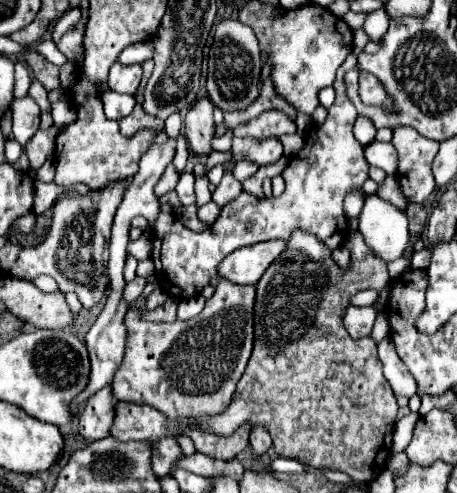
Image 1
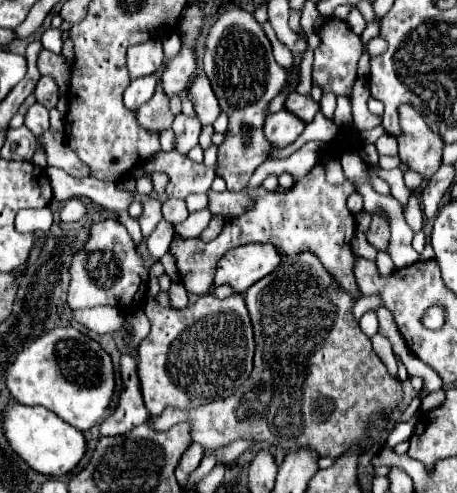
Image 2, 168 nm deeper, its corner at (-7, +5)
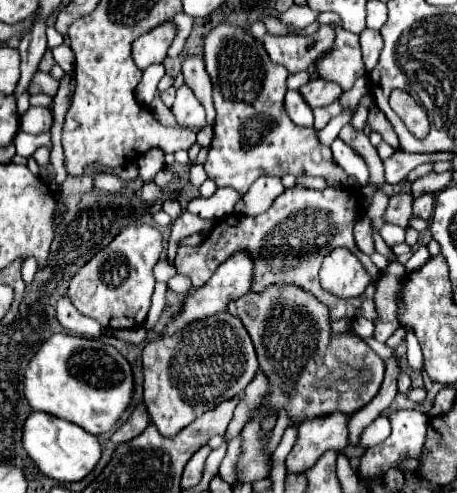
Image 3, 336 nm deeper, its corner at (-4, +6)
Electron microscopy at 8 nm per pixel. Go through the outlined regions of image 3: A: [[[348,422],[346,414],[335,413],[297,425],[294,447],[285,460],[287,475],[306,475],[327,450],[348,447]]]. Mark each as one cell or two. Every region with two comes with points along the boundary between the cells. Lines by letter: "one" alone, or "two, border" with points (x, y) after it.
A: one

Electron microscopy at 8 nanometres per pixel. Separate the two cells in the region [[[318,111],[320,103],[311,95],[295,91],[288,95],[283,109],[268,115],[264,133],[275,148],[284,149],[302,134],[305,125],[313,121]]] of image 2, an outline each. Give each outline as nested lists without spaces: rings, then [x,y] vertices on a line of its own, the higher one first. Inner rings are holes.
[[[295,91],[288,95],[284,108],[290,108],[290,111],[298,115],[304,123],[311,123],[316,113],[320,111],[320,103],[314,101],[311,95],[303,95]]]
[[[283,108],[268,115],[264,133],[275,148],[284,149],[302,134],[307,124],[298,115],[294,115],[290,108]]]

